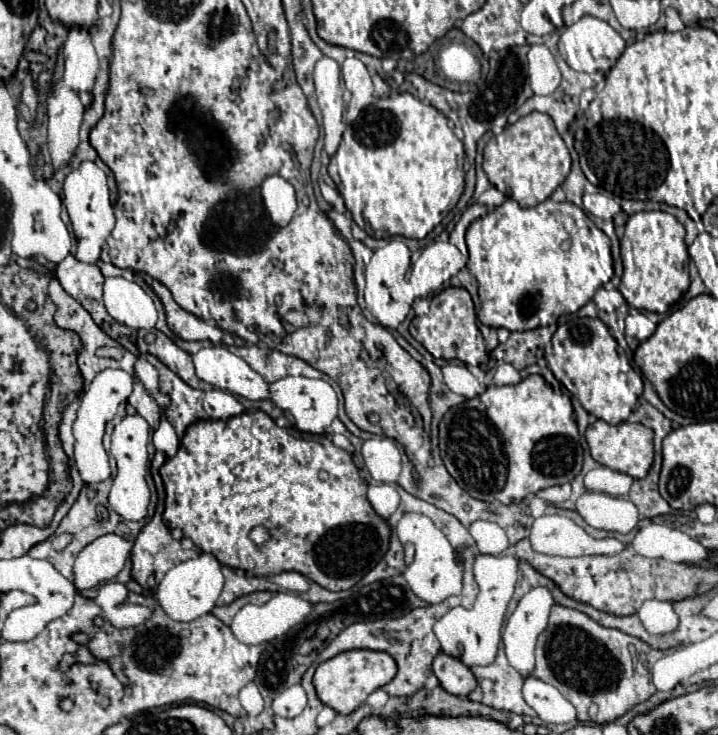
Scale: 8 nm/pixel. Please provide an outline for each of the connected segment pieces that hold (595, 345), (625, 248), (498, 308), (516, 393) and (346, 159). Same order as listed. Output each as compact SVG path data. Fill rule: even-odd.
M575 316L563 322L544 349L544 358L555 378L581 402L581 406L607 424L625 422L643 392L642 376L631 368L625 351L599 318ZM621 372L627 382L621 382Z
M637 212L629 216L625 236L621 238L621 258L625 272L619 292L625 296L627 304L637 310L667 314L689 288L689 252L685 246L685 228L667 212Z
M507 198L499 208L475 220L467 228L469 262L467 268L479 284L480 322L491 328L507 328L511 332L535 330L539 326L556 324L559 316L573 314L591 302L597 288L614 277L610 239L587 218L587 214L571 202L553 202L547 198L535 208L519 208Z
M539 374L513 386L489 386L477 398L449 408L439 424L439 448L455 482L469 496L493 504L513 504L527 494L567 484L583 464L571 400L555 394Z
M411 94L397 98L377 98L343 132L337 154L329 162L329 176L341 192L353 222L371 238L405 236L423 240L457 204L465 186L465 148L455 136L449 120L429 104Z

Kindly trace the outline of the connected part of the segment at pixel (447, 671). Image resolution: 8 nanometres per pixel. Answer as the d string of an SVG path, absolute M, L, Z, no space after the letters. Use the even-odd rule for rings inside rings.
M439 652L433 660L433 674L441 682L441 686L455 696L469 696L475 688L477 680L469 666L465 666L459 658L453 658L445 652Z

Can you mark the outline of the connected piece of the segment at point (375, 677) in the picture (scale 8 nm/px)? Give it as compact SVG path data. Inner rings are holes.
M349 650L349 652L337 654L331 660L321 662L315 670L313 684L315 684L317 696L321 698L323 704L335 708L339 714L347 714L347 712L353 712L355 708L359 708L373 690L391 682L395 678L395 674L397 674L397 664L395 664L393 656L389 656L387 652Z

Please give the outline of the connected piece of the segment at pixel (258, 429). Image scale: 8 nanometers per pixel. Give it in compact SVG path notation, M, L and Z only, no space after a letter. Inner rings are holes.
M263 410L243 412L243 414L233 416L229 420L199 420L195 424L191 424L191 428L187 428L185 436L181 438L179 452L161 466L161 478L163 478L163 484L165 484L163 520L167 522L167 526L169 528L181 528L183 536L193 540L193 544L201 552L213 554L223 566L241 568L249 576L273 576L273 574L281 574L281 572L287 572L287 570L295 570L295 572L311 578L313 582L317 582L319 586L323 586L327 590L349 590L385 556L385 552L389 548L391 530L389 530L387 522L381 516L377 516L377 512L367 502L367 484L361 480L359 470L351 460L351 454L345 452L343 448L337 448L327 436L325 436L325 444L323 444L319 438L305 436L303 432L299 432L295 428L279 428ZM255 526L267 528L269 530L269 540L265 540L263 544L255 544L249 538L249 534Z

